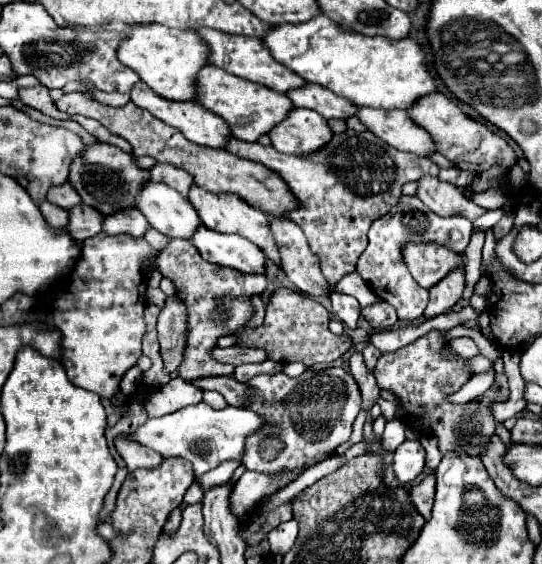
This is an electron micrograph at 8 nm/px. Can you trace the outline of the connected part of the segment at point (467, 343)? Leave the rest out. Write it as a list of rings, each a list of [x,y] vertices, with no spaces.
[[[455,338],[451,340],[451,348],[461,356],[461,358],[473,358],[479,354],[477,344],[471,338]]]

